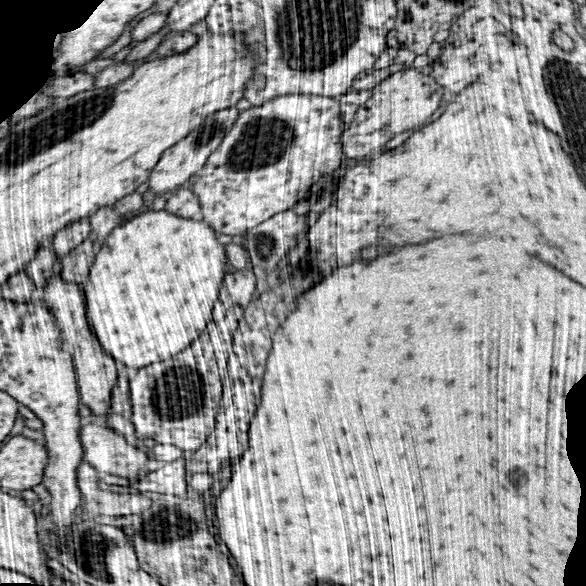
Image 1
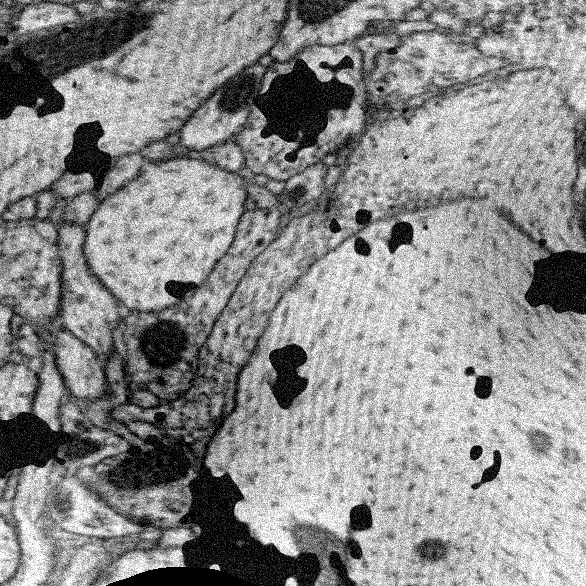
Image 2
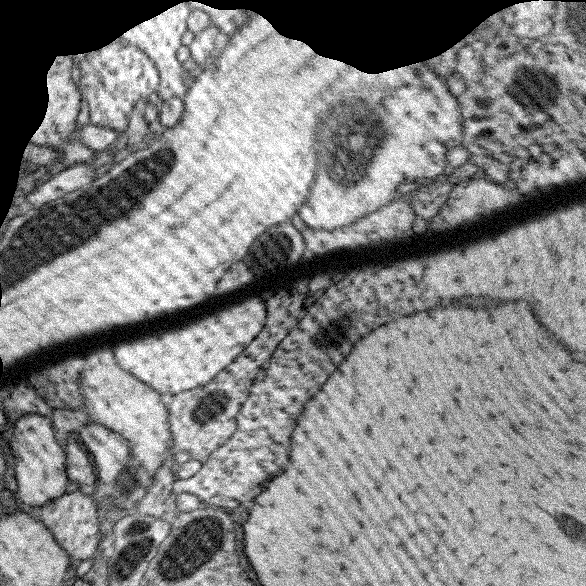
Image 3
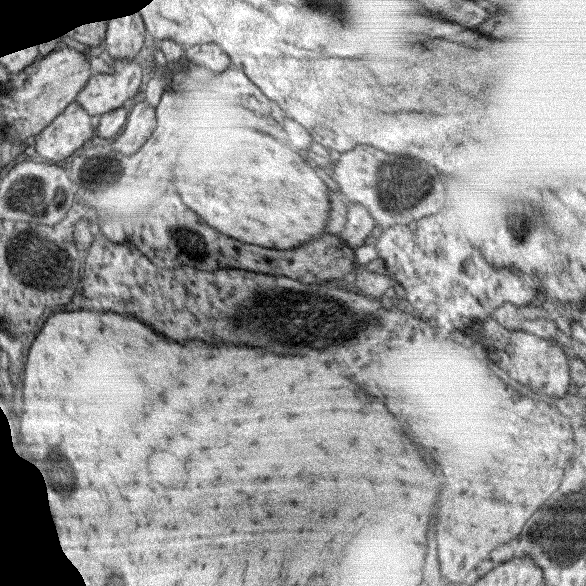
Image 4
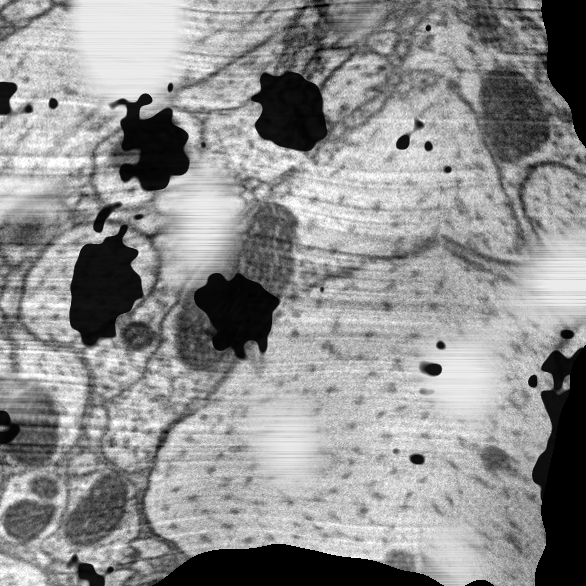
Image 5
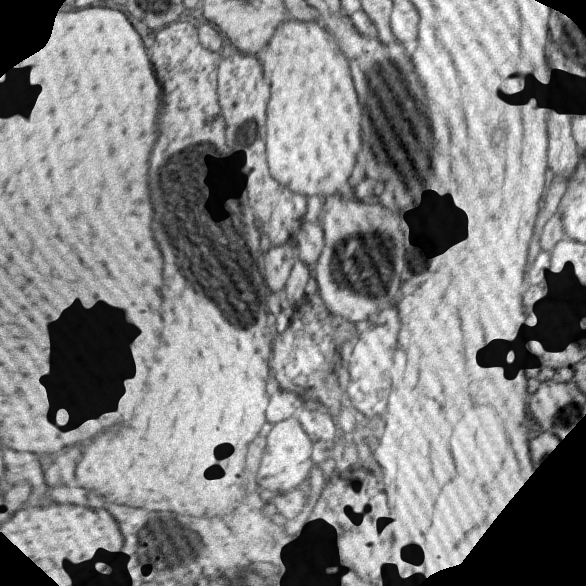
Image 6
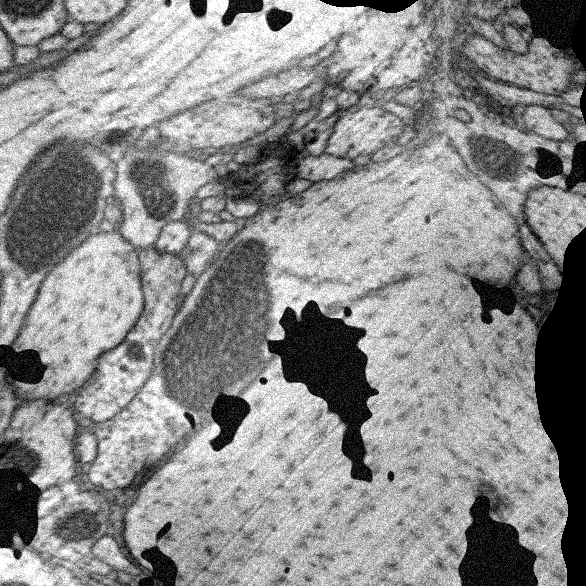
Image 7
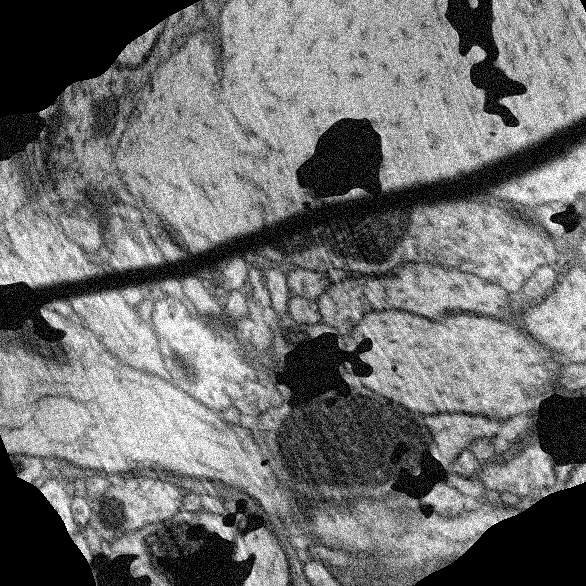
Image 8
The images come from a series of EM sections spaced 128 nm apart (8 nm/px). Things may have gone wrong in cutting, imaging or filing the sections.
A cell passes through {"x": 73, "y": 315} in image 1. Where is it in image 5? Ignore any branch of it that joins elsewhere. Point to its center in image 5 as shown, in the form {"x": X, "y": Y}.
{"x": 43, "y": 419}

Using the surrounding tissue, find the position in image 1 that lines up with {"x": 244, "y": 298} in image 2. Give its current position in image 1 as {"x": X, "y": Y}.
{"x": 245, "y": 342}

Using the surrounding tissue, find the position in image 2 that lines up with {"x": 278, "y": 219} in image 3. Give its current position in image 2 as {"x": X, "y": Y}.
{"x": 252, "y": 66}

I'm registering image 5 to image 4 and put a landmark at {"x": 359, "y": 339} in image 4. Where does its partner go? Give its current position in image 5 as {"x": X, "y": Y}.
{"x": 284, "y": 240}

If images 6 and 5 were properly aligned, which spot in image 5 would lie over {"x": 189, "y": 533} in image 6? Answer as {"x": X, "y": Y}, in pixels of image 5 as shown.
{"x": 482, "y": 105}

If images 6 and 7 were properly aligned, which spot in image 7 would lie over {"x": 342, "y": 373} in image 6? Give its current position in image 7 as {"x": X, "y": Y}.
{"x": 249, "y": 137}

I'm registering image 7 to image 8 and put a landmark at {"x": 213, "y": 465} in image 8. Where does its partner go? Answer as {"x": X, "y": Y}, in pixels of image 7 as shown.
{"x": 98, "y": 72}

